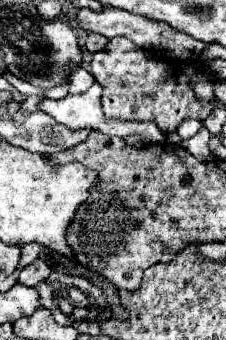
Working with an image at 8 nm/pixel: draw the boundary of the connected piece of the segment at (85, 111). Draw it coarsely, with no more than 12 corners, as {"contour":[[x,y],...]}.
{"contour":[[97,82],[87,92],[39,102],[39,110],[71,130],[111,136],[143,134],[166,142],[153,122],[105,118]]}

